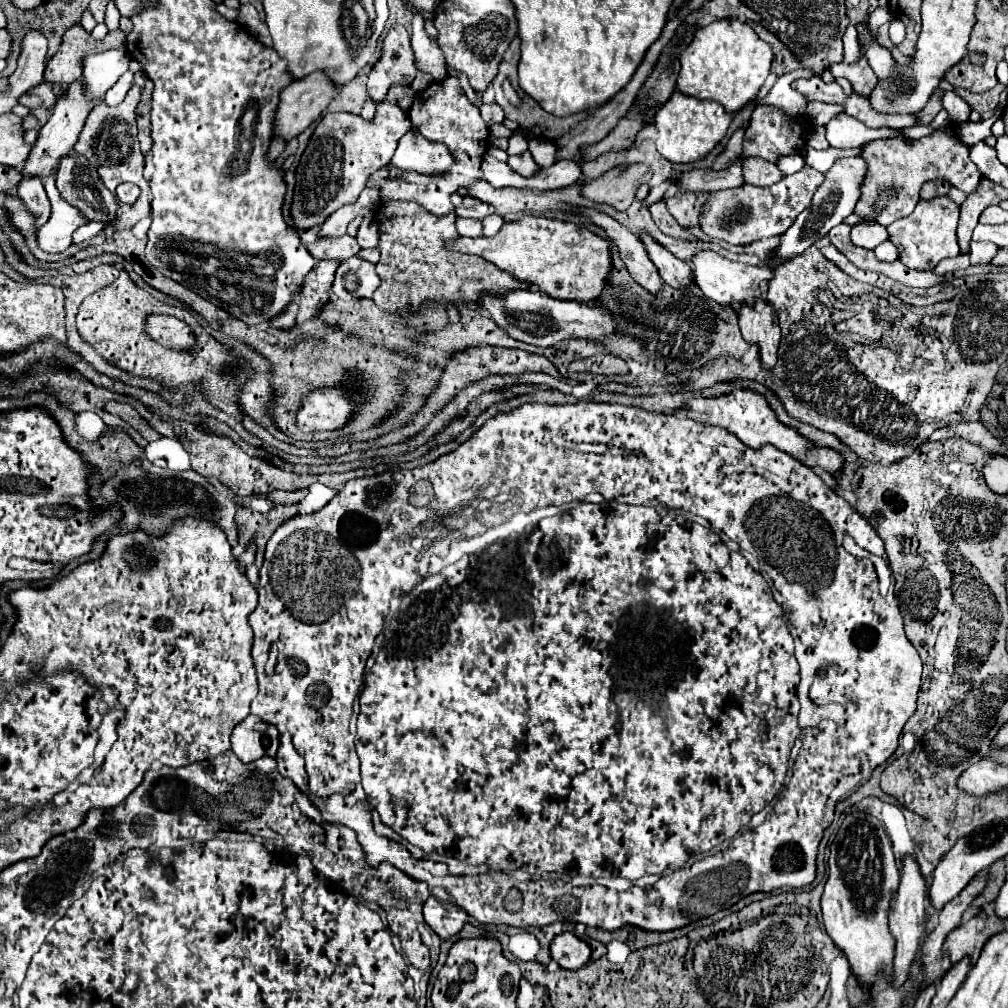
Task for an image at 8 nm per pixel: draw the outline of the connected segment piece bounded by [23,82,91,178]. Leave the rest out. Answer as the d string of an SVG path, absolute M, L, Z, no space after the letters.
M79 82L71 84L71 88L63 96L59 96L59 104L55 104L47 124L39 130L37 142L33 144L29 158L23 166L23 176L25 178L51 176L53 170L59 166L59 160L73 154L73 144L77 142L77 136L79 136L89 112L91 112L91 104L87 104L87 100L83 100L83 96L79 96Z

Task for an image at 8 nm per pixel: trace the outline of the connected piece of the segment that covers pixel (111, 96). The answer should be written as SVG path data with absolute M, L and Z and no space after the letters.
M125 72L125 74L115 82L115 86L111 86L111 88L107 90L105 104L107 104L107 106L117 106L117 104L125 98L127 90L131 88L131 84L133 84L133 72Z

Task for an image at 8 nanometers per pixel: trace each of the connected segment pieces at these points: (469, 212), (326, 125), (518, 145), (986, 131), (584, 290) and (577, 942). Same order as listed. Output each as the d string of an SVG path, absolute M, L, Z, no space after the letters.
M479 204L479 206L457 206L455 208L457 216L469 216L469 218L485 218L485 216L491 216L495 210L493 206L489 204Z
M391 88L391 100L387 100L387 104L377 106L375 120L371 120L371 122L363 120L361 116L347 114L347 112L325 114L321 118L321 122L317 124L317 128L315 128L299 164L297 164L297 170L295 170L295 190L293 190L293 202L289 208L289 214L293 218L291 226L295 230L319 228L335 210L339 210L341 206L353 204L359 198L361 190L365 188L369 174L379 170L381 166L385 166L391 160L399 138L411 128L407 112L403 112L401 108L395 108L395 96L413 96L413 90L403 92L403 88Z
M519 130L513 132L513 136L508 140L507 154L518 155L528 150L528 141L523 137Z
M997 107L995 109L995 114L991 118L980 122L963 122L954 126L956 133L958 134L961 141L969 146L976 144L981 140L991 136L991 126L992 124L1001 118L1003 109Z
M523 216L517 222L505 222L501 232L493 238L461 236L459 240L447 244L447 248L491 260L497 268L511 272L519 280L527 280L531 288L541 290L557 300L597 300L613 268L607 240L577 224L535 216Z
M563 932L555 936L549 950L551 950L551 958L565 970L583 968L591 956L591 948L571 932Z

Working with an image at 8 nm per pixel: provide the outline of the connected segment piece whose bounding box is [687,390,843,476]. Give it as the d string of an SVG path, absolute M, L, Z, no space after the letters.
M735 390L733 394L727 396L719 396L719 398L691 398L687 408L691 412L699 412L699 414L707 414L707 424L711 426L721 426L729 432L733 432L741 442L745 442L751 448L761 448L765 444L771 444L787 454L791 454L793 458L801 460L807 466L819 466L823 468L827 474L837 476L843 464L843 458L835 452L835 450L823 450L823 448L813 448L807 440L803 440L803 436L799 436L795 430L783 426L773 410L767 406L765 398L761 394L755 394L751 390Z

